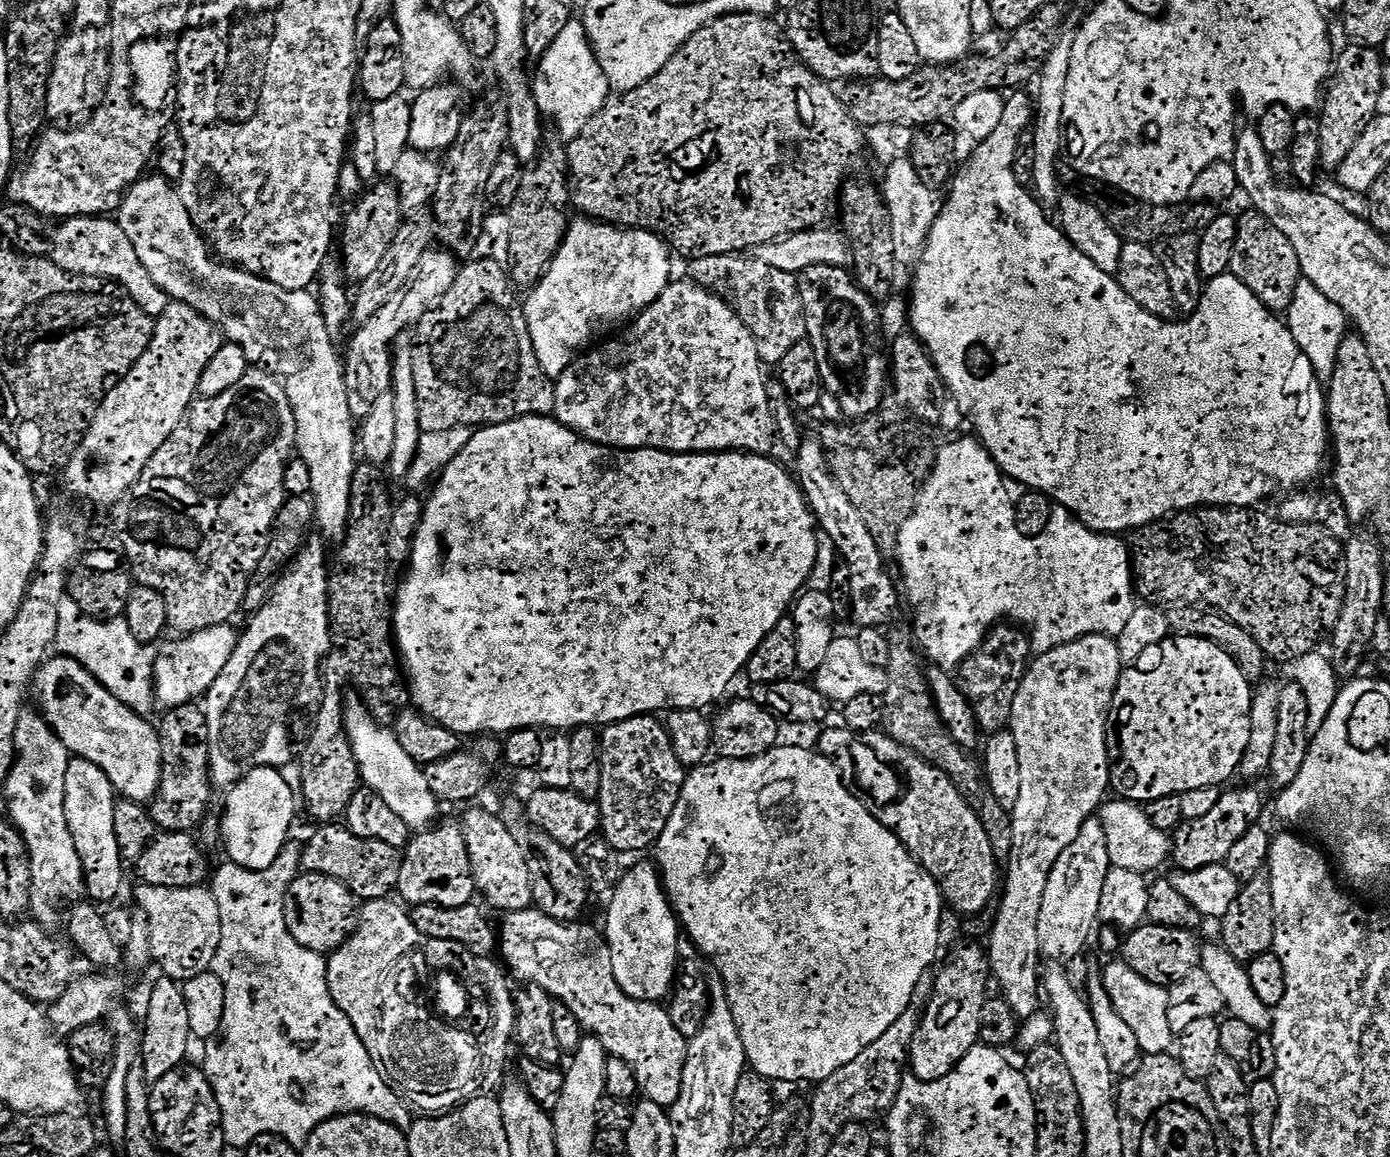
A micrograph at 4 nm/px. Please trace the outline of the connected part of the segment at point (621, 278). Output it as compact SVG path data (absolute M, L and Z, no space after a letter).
M586 218L576 219L580 220L573 219L569 223L564 240L552 257L547 272L536 281L527 293L528 301L523 301L522 304L524 324L528 328L529 340L538 358L538 366L549 378L563 374L568 369L570 358L587 349L593 342L607 337L615 324L623 325L650 307L667 290L670 283L668 275L672 272L672 264L668 261L670 249L660 237L650 232L625 230L610 224L591 222Z

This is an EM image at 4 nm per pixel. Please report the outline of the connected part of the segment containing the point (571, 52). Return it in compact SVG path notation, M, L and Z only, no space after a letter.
M572 19L537 61L532 93L543 117L552 118L561 143L567 144L581 133L609 101L612 89L600 69L588 40L583 21Z

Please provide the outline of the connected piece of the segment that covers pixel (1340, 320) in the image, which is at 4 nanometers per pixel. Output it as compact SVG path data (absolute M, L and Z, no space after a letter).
M1301 277L1286 309L1286 323L1301 355L1315 370L1318 382L1331 383L1336 369L1338 350L1348 334L1346 326L1349 327L1350 321L1345 313L1336 303L1328 300L1310 280Z

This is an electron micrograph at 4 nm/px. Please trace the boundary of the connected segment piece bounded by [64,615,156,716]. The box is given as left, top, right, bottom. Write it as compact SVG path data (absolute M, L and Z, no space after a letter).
M123 615L86 623L72 642L65 644L65 653L97 679L120 703L138 715L149 715L151 708L154 708L153 669L156 657L154 652L150 652L151 647L136 639Z

